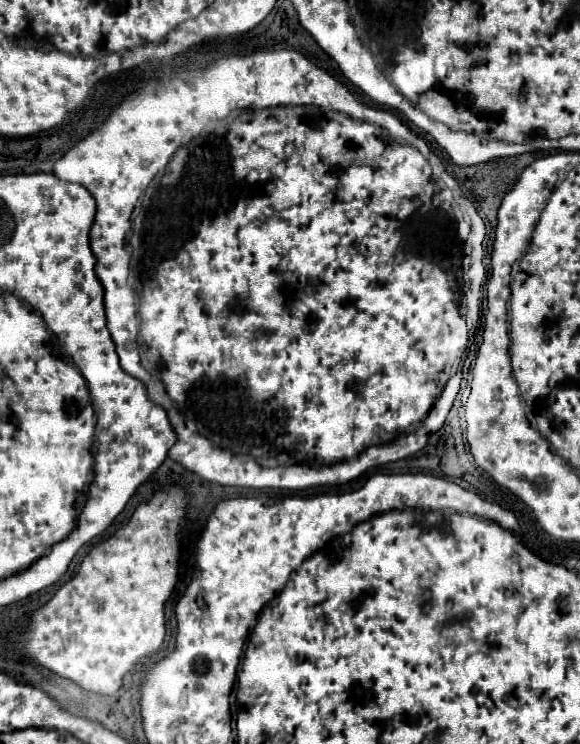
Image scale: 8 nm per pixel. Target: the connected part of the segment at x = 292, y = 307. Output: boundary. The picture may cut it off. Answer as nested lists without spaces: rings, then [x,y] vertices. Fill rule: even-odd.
[[[271,50],[271,52],[255,52],[255,54],[251,54],[251,56],[231,56],[231,58],[221,58],[221,60],[213,62],[211,66],[207,66],[205,70],[191,72],[191,74],[187,74],[185,78],[173,78],[173,80],[169,80],[169,82],[157,82],[157,80],[143,82],[135,94],[127,96],[127,98],[125,98],[125,100],[111,112],[111,116],[107,118],[107,122],[105,122],[99,130],[91,132],[85,140],[81,140],[77,146],[73,146],[73,148],[71,148],[61,160],[57,160],[55,166],[53,166],[53,174],[55,174],[57,178],[61,178],[61,180],[65,180],[65,182],[77,182],[77,184],[85,186],[85,188],[93,194],[93,198],[95,198],[95,202],[97,202],[97,214],[95,214],[95,222],[93,222],[93,228],[91,228],[91,250],[93,250],[93,254],[95,254],[95,258],[97,258],[95,272],[97,272],[97,276],[99,276],[99,280],[101,280],[101,284],[103,284],[103,288],[105,288],[107,328],[109,328],[109,332],[111,332],[111,336],[113,336],[113,342],[115,342],[115,346],[117,346],[117,354],[119,354],[119,358],[121,358],[121,366],[123,366],[123,370],[125,370],[127,374],[139,378],[139,380],[147,386],[147,390],[149,390],[149,398],[153,398],[153,402],[161,404],[161,406],[167,410],[169,420],[171,420],[171,424],[173,424],[173,428],[175,428],[175,432],[177,432],[177,438],[179,438],[179,440],[173,444],[173,448],[169,450],[169,458],[173,458],[175,462],[183,464],[187,470],[199,474],[201,478],[205,478],[205,480],[209,480],[209,482],[217,482],[217,484],[221,484],[221,486],[283,488],[283,490],[305,490],[305,488],[313,488],[313,486],[337,486],[337,484],[351,482],[351,480],[359,478],[361,474],[365,474],[367,470],[371,470],[371,468],[375,468],[375,466],[381,466],[381,464],[387,464],[387,462],[395,462],[395,460],[401,460],[401,458],[407,458],[407,456],[413,456],[415,452],[419,452],[419,450],[427,444],[427,436],[433,434],[433,432],[437,432],[437,430],[443,426],[443,422],[445,422],[445,418],[447,418],[447,414],[449,414],[449,410],[451,410],[451,404],[453,404],[453,400],[455,400],[455,396],[457,396],[457,392],[459,392],[461,376],[453,376],[453,378],[449,380],[449,370],[451,370],[451,364],[453,364],[453,360],[457,358],[459,350],[467,344],[467,326],[465,326],[465,318],[461,316],[461,304],[463,304],[463,296],[465,296],[463,290],[467,290],[465,284],[471,282],[471,276],[473,276],[475,272],[485,272],[483,262],[481,262],[481,260],[483,260],[483,246],[479,246],[479,244],[481,244],[481,242],[479,242],[481,236],[479,236],[479,234],[469,234],[469,224],[465,224],[465,220],[461,220],[461,224],[457,224],[457,220],[445,220],[445,216],[449,216],[449,212],[453,212],[453,192],[449,192],[449,183],[458,183],[458,179],[454,175],[457,174],[459,165],[455,164],[453,160],[449,158],[449,160],[446,159],[446,162],[442,159],[443,168],[441,168],[441,166],[439,166],[439,168],[433,168],[433,164],[429,164],[429,160],[431,160],[431,150],[427,148],[427,144],[425,144],[419,136],[415,136],[407,126],[403,126],[403,124],[399,122],[399,118],[394,114],[391,114],[391,112],[372,108],[361,102],[356,97],[355,93],[359,91],[363,94],[365,93],[350,80],[349,82],[354,86],[353,88],[345,87],[341,82],[337,82],[329,72],[325,72],[325,70],[319,68],[319,66],[315,66],[313,62],[309,62],[303,54],[299,54],[299,52],[295,52],[295,50]],[[303,104],[313,104],[313,106],[321,106],[321,108],[269,108],[269,106],[303,106]],[[251,106],[253,106],[253,108],[263,108],[263,110],[241,110],[241,112],[235,116],[235,120],[226,119],[231,110],[251,108]],[[183,144],[187,144],[189,148],[183,148],[183,150],[177,154],[177,160],[173,162],[173,168],[175,168],[175,164],[179,164],[177,170],[181,170],[181,172],[177,172],[177,176],[163,176],[163,178],[155,184],[153,194],[147,196],[147,198],[141,202],[139,212],[137,212],[137,216],[135,216],[135,220],[133,220],[133,228],[131,228],[131,212],[133,212],[133,208],[135,208],[135,202],[137,202],[139,196],[145,192],[145,188],[149,186],[149,182],[151,182],[159,172],[165,170],[165,166],[169,164],[169,160],[171,160],[171,156],[175,154],[175,150],[177,150],[179,146],[183,146]],[[129,230],[131,230],[131,236],[129,236],[131,264],[129,264],[129,254],[127,254],[127,250],[125,250],[125,234],[127,234]],[[135,290],[137,290],[139,300],[141,300],[141,306],[139,306],[139,316],[141,316],[141,344],[143,344],[147,350],[151,350],[153,354],[157,354],[157,360],[159,360],[159,362],[163,362],[165,368],[163,368],[161,380],[163,380],[165,386],[159,382],[159,378],[157,378],[155,374],[151,374],[151,372],[141,364],[141,356],[139,356],[139,352],[137,352],[137,348],[139,348],[139,346],[137,346],[139,318],[137,318],[137,294],[135,294]],[[177,408],[181,410],[181,414],[183,414],[187,420],[191,418],[191,420],[197,424],[197,430],[199,430],[203,436],[199,436],[197,432],[189,432],[189,430],[187,430],[185,420],[183,420],[183,416],[179,414]],[[421,420],[423,420],[423,428],[417,428],[417,432],[413,432],[413,434],[405,434],[409,426],[415,426],[415,424],[419,424]],[[251,458],[255,458],[255,460],[257,460],[259,464],[263,464],[263,466],[267,466],[267,464],[289,464],[289,462],[293,462],[293,466],[263,468],[263,466],[259,466],[259,464],[257,464],[255,460],[251,460]],[[295,462],[321,462],[321,464],[333,464],[333,466],[313,468],[313,466],[295,464]]]

